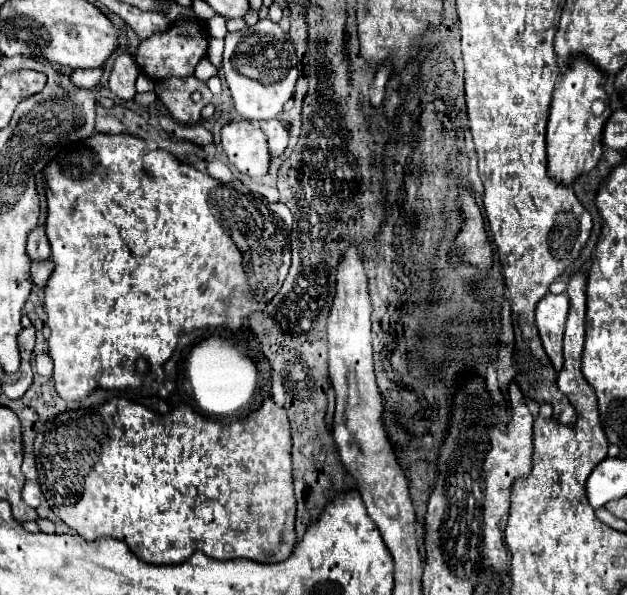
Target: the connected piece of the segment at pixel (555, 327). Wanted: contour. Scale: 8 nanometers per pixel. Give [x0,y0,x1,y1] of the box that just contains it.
[536,294,570,368]

